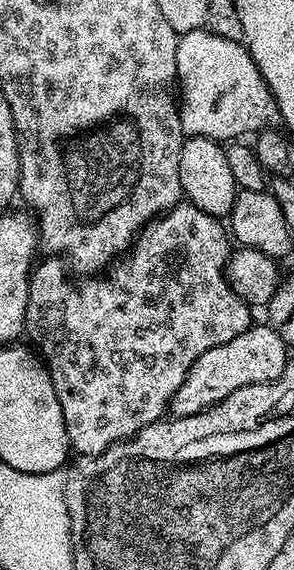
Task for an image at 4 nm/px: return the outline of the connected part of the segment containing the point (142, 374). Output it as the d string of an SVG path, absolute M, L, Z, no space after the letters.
M183 199L172 209L160 213L155 220L147 222L139 230L139 236L136 237L130 249L122 254L102 275L87 275L82 279L76 279L69 272L68 266L55 255L43 259L47 261L40 260L32 268L29 303L25 307L23 327L26 336L28 338L31 336L30 344L41 354L47 372L51 375L51 382L57 391L57 399L61 403L61 415L65 419L67 443L74 452L76 449L76 454L92 457L105 451L111 445L116 445L118 441L124 441L127 437L137 435L137 431L149 427L154 421L164 420L165 414L171 408L171 400L177 387L181 387L181 383L185 383L189 367L193 367L193 363L197 363L197 359L201 359L201 355L205 355L205 351L209 351L221 343L229 343L229 339L233 339L246 329L251 328L253 324L252 306L248 305L246 301L242 301L227 281L225 272L227 258L231 256L232 252L233 245L229 240L229 233L224 222L218 217L201 211L201 207L192 205L190 201Z

